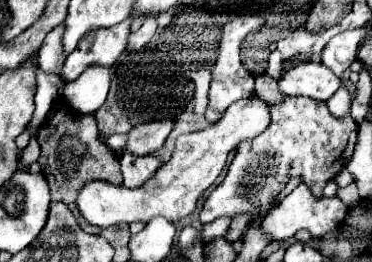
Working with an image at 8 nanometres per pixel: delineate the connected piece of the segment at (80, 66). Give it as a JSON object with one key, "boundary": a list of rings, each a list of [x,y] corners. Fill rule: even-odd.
{"boundary":[[[127,18],[110,28],[95,29],[95,33],[87,33],[87,37],[83,37],[83,41],[79,41],[75,51],[67,57],[63,79],[73,81],[91,65],[111,67],[127,47],[131,23],[132,19]]]}

